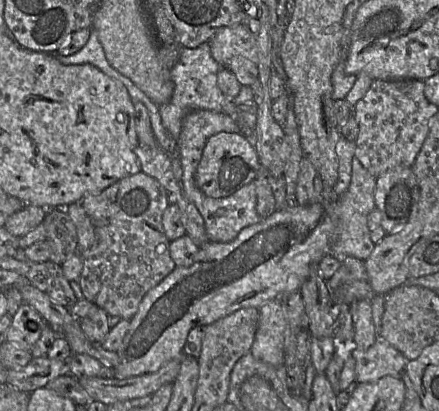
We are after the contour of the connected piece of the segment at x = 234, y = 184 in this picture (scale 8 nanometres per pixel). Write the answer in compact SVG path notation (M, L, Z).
M220 132L207 140L194 175L194 181L206 196L226 198L253 182L258 176L260 167L262 166L252 138L248 138L242 133Z

